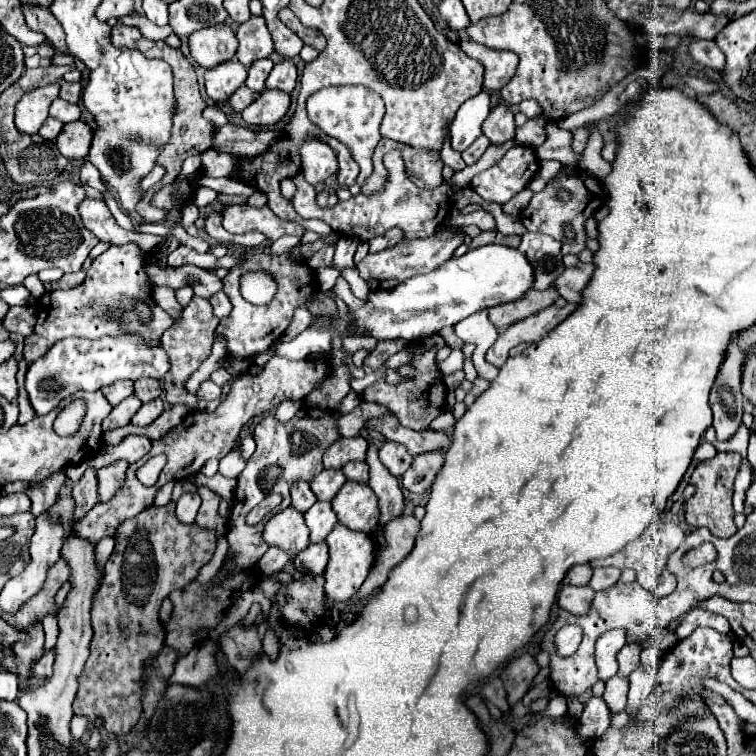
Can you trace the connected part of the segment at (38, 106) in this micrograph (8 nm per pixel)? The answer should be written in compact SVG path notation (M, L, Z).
M49 84L27 92L15 106L15 124L23 134L37 134L49 116L51 102L59 96L59 84Z

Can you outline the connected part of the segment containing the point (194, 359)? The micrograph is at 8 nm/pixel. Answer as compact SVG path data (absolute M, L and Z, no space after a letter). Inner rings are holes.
M193 296L189 306L185 306L183 312L181 312L181 320L173 322L173 326L167 330L169 338L161 338L161 346L169 354L169 360L171 360L171 370L163 378L163 388L165 390L165 399L172 406L185 404L190 412L198 410L198 398L186 391L185 383L187 378L199 368L199 364L211 354L217 324L219 324L219 320L213 314L213 308L211 308L209 300Z

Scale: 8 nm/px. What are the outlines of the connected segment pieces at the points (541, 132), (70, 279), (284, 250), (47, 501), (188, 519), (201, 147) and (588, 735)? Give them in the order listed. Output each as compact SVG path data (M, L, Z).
M537 116L537 118L529 118L523 126L517 128L517 136L515 142L517 144L525 144L529 148L539 148L545 142L545 116Z
M79 270L75 274L65 274L61 280L45 283L44 286L47 292L53 292L53 290L59 289L67 290L79 286L83 280L85 280L85 270Z
M281 236L279 240L275 240L275 242L271 242L271 256L279 256L279 254L289 254L289 250L295 246L299 242L299 238L297 236Z
M61 470L61 472L53 472L47 480L39 482L37 486L31 486L29 482L11 482L11 484L5 484L1 488L1 494L5 494L5 492L7 494L11 494L11 492L23 492L23 494L27 494L31 498L31 502L33 502L31 504L31 514L39 516L41 512L49 510L55 504L57 494L59 494L61 486L65 484L65 480L67 480L67 476Z
M183 494L177 502L177 518L183 522L183 524L193 524L195 522L195 516L197 516L197 510L201 506L201 498L199 494Z
M117 24L111 32L111 40L115 46L127 46L127 48L133 48L133 50L139 50L143 56L147 58L161 58L165 60L171 68L173 68L173 76L175 76L175 98L177 98L177 114L173 118L173 130L171 130L171 140L163 146L161 150L161 156L159 156L159 164L165 166L167 174L165 178L159 182L163 186L171 184L175 180L175 176L181 172L181 164L185 158L193 156L193 154L203 154L205 150L213 148L213 136L215 136L215 126L203 118L203 110L207 108L207 102L201 98L199 94L199 84L197 84L197 76L195 76L195 70L191 66L191 62L183 56L183 52L179 48L171 48L167 46L163 40L149 40L145 38L139 28L135 26L123 26L123 24Z
M591 696L589 702L585 704L583 714L579 716L579 720L575 724L577 734L583 740L589 740L589 744L593 744L597 738L601 738L607 732L609 726L611 726L611 712L609 712L605 700Z

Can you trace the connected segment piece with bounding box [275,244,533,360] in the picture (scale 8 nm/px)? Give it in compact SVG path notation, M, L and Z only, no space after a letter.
M487 244L487 246L481 246L481 248L469 250L461 258L447 260L443 266L439 266L433 272L427 272L427 274L421 274L421 276L413 276L413 278L401 282L399 286L395 286L393 290L371 292L367 296L365 304L359 310L355 310L355 312L349 310L347 314L343 314L339 318L313 316L315 324L309 326L307 330L303 330L291 342L279 344L275 348L275 354L291 358L291 360L315 360L315 358L327 356L331 352L335 336L343 338L345 334L373 336L375 340L397 340L397 338L403 338L407 342L423 340L427 336L439 334L439 330L445 328L445 326L453 326L453 324L461 322L463 318L475 314L477 310L487 310L487 308L497 306L497 304L519 300L531 286L533 286L533 268L531 268L531 264L527 262L527 258L519 250L509 248L509 246L501 246L501 244Z

